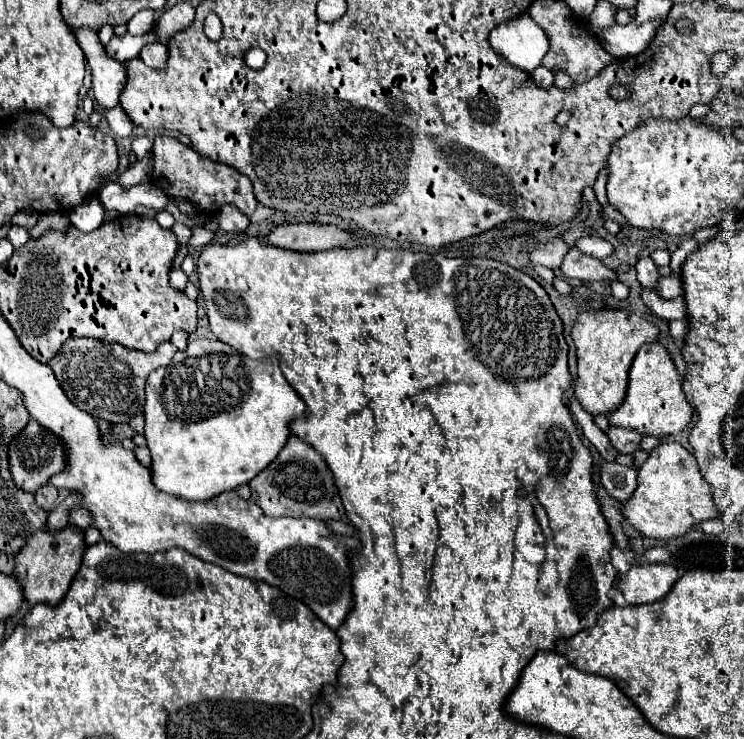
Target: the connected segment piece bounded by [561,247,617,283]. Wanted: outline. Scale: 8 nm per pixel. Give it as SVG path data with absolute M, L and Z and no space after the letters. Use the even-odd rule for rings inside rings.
M573 247L561 265L563 279L569 281L601 281L601 279L617 279L613 271L609 271L601 261L583 255L577 247Z

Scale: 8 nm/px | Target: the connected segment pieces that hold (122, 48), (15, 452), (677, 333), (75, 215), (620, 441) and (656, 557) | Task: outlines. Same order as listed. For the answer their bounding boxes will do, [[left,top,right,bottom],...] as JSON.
[[105,31,159,63],[9,419,65,493],[669,321,687,343],[69,197,105,231],[607,427,643,453],[643,547,671,563]]

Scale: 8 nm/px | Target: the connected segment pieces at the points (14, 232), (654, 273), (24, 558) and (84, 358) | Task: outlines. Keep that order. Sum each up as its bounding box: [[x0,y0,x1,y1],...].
[[7,225,29,249],[635,257,659,287],[15,525,85,605],[49,337,177,423]]

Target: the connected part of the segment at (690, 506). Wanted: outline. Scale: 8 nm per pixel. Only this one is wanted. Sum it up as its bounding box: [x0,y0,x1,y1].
[621,443,719,539]

